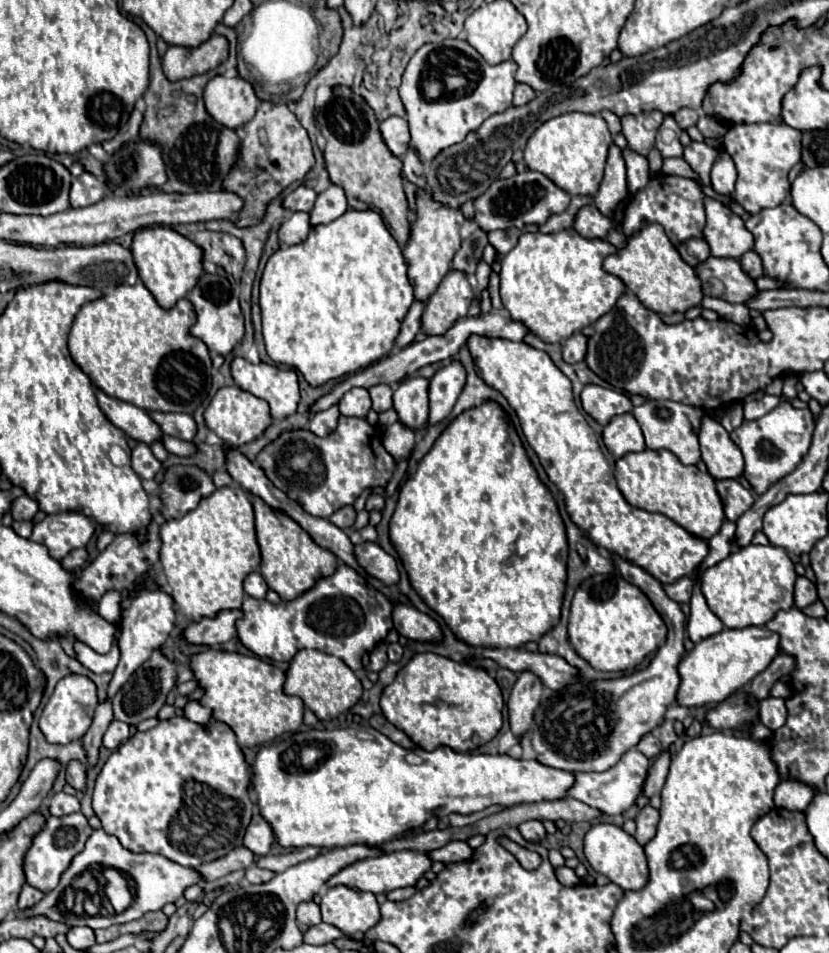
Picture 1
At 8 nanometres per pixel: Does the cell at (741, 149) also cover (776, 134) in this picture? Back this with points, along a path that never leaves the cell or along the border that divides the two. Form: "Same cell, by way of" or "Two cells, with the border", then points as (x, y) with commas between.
Same cell, by way of (772, 150)

